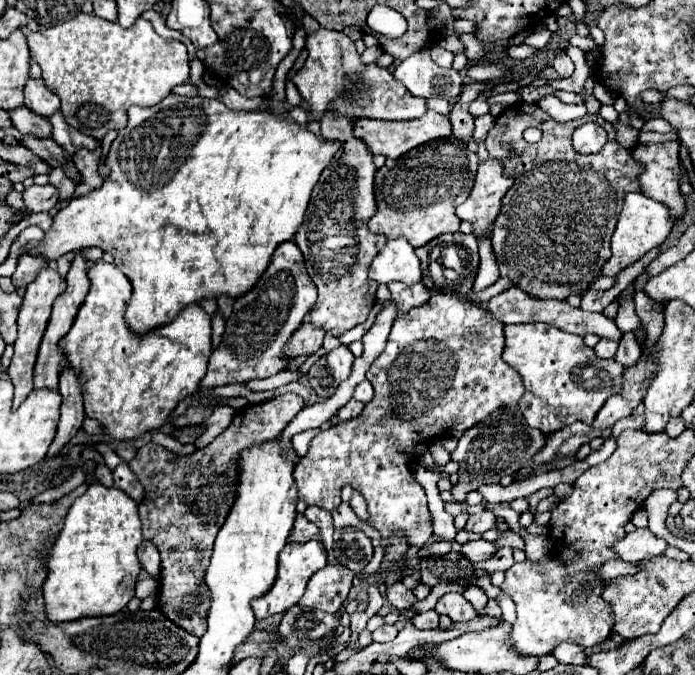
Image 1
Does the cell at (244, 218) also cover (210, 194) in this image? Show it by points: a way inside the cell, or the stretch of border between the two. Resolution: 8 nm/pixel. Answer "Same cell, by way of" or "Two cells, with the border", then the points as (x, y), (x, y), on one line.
Same cell, by way of (239, 219), (224, 225)

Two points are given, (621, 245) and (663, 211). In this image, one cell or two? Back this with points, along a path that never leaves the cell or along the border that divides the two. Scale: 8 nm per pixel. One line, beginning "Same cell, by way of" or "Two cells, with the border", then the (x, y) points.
Same cell, by way of (641, 220)

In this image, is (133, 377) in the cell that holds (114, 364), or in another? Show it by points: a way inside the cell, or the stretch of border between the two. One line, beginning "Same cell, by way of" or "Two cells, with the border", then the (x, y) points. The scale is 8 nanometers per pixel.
Same cell, by way of (133, 383)

